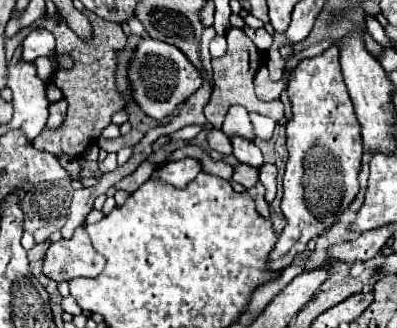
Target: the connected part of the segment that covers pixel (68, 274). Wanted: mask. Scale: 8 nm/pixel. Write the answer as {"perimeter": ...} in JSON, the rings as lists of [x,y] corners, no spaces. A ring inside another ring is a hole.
{"perimeter":[[[79,226],[69,240],[53,242],[43,256],[41,272],[55,282],[69,282],[79,276],[99,276],[105,258],[91,246],[85,226]]]}

